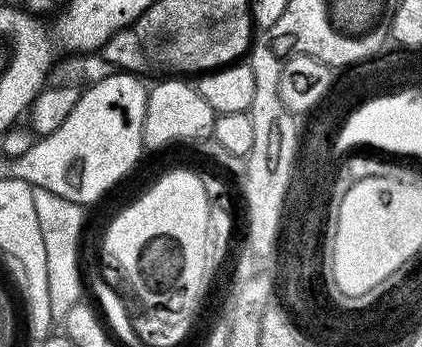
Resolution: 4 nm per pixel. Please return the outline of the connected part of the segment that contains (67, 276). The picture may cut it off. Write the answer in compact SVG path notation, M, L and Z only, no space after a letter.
M39 186L33 187L32 199L36 204L37 219L40 220L41 233L44 236L44 247L47 253L48 295L51 305L51 316L54 320L65 320L72 304L82 297L82 270L78 267L78 245L82 242L82 225L86 218L82 215L83 207L72 200L64 200L64 196L56 196L56 192L48 192Z

